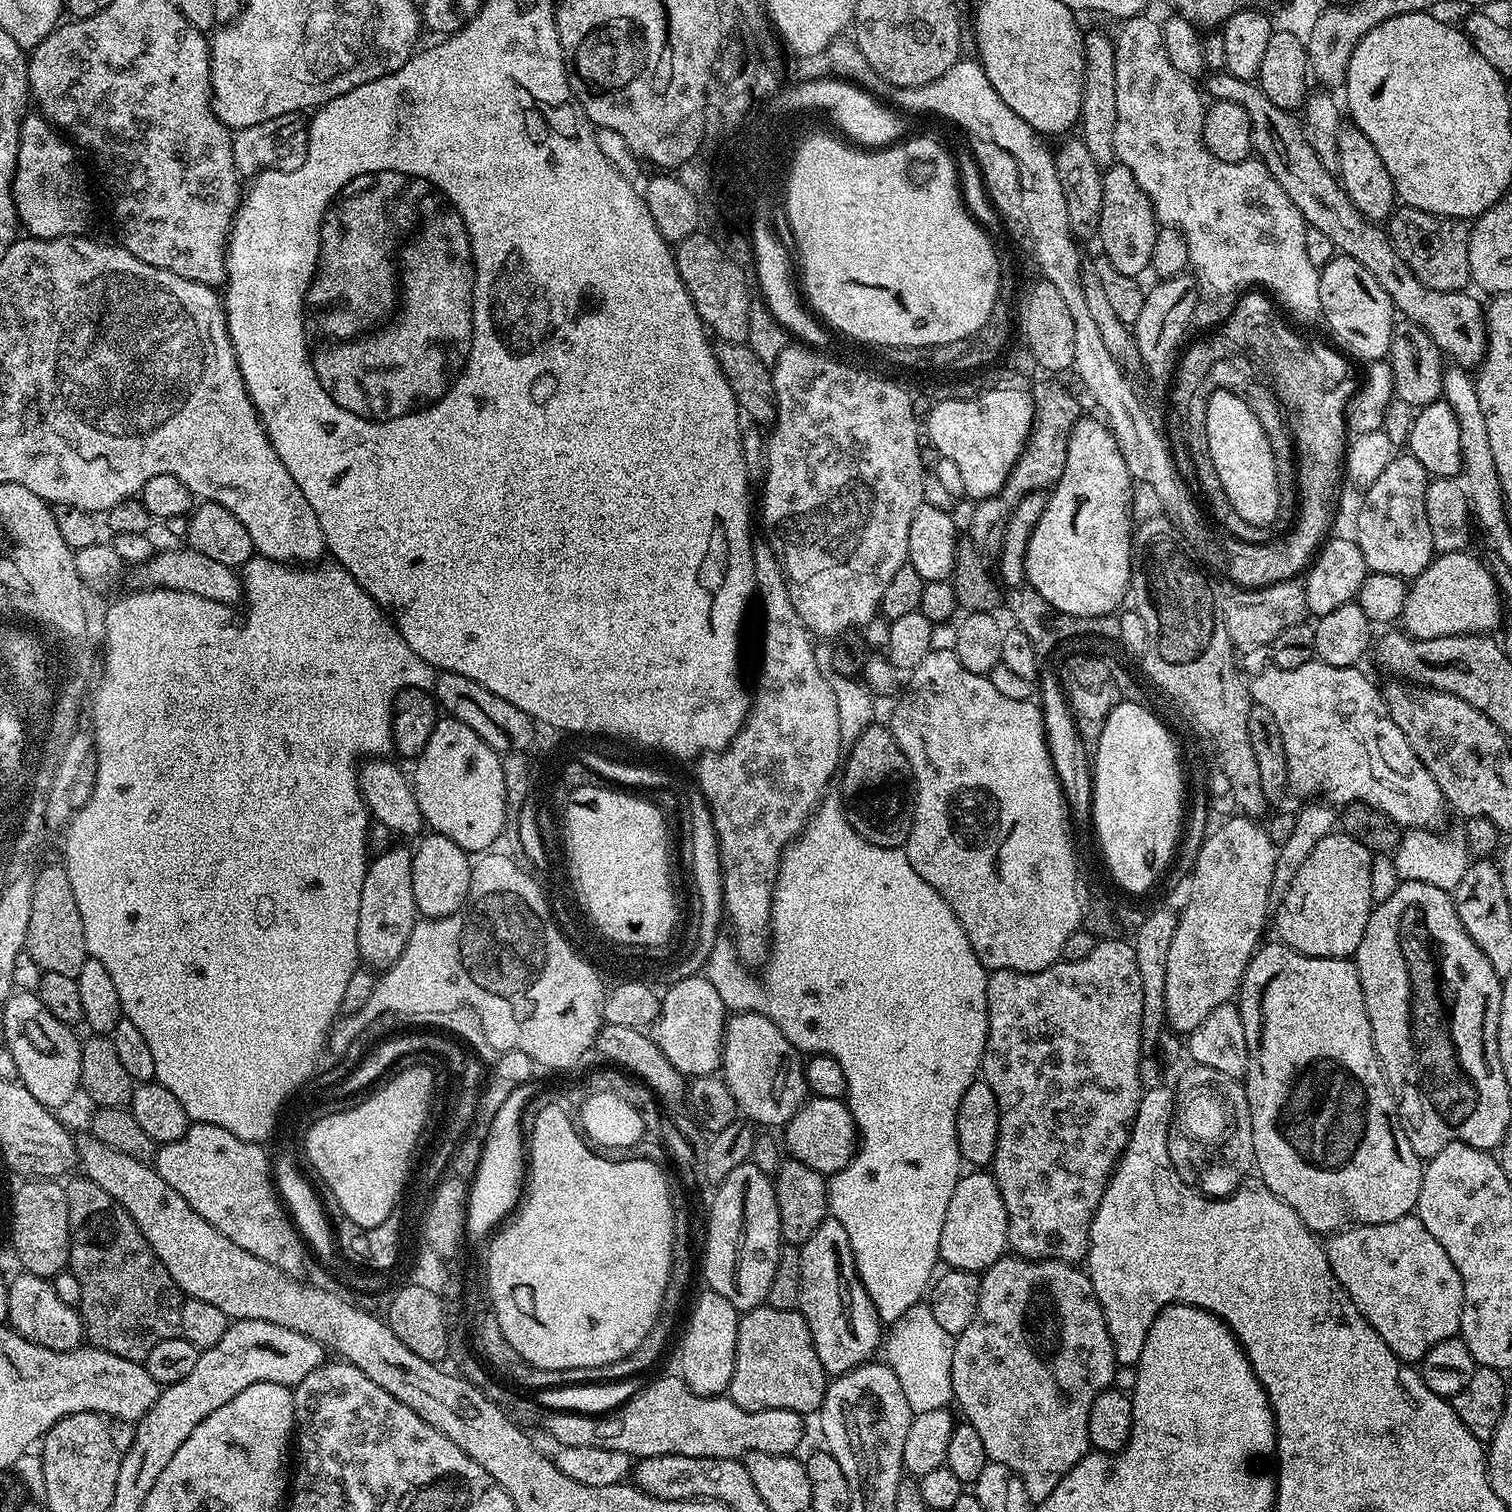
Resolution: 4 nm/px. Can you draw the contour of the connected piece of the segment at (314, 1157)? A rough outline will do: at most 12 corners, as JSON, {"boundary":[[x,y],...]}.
{"boundary":[[416,1065],[314,1120],[311,1171],[343,1219],[394,1210],[437,1084]]}

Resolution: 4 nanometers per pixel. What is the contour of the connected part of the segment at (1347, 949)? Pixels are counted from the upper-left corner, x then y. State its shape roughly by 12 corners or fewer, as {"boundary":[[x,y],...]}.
{"boundary":[[1333,831],[1279,897],[1281,941],[1355,957],[1372,853]]}

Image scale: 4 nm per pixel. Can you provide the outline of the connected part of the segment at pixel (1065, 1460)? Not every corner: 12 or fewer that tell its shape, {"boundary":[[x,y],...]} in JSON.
{"boundary":[[1005,1254],[952,1398],[1033,1505],[1088,1455],[1112,1339],[1083,1267]]}

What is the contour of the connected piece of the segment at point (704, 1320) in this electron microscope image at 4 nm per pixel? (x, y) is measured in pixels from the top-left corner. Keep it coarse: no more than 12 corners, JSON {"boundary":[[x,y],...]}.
{"boundary":[[722,1294],[696,1300],[678,1375],[694,1394],[727,1393],[740,1316]]}

